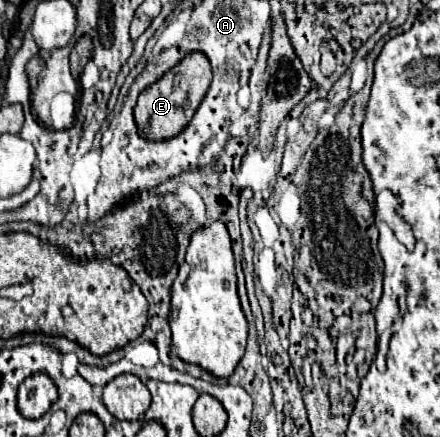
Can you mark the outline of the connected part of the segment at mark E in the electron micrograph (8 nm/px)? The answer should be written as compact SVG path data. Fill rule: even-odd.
M200 51L188 53L188 57L180 61L180 65L172 67L168 73L164 73L164 77L154 81L140 93L138 103L134 107L134 117L136 117L140 135L146 139L154 139L154 141L170 139L178 135L194 117L198 105L202 103L210 87L210 81L212 81L212 71L210 71L208 57Z

